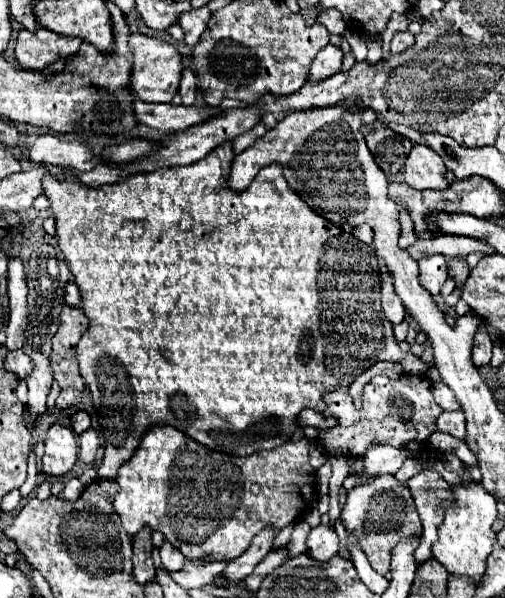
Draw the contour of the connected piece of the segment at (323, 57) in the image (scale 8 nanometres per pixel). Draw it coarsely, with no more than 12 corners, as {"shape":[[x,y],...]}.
{"shape":[[332,44],[318,52],[308,82],[318,84],[340,72],[344,52]]}

